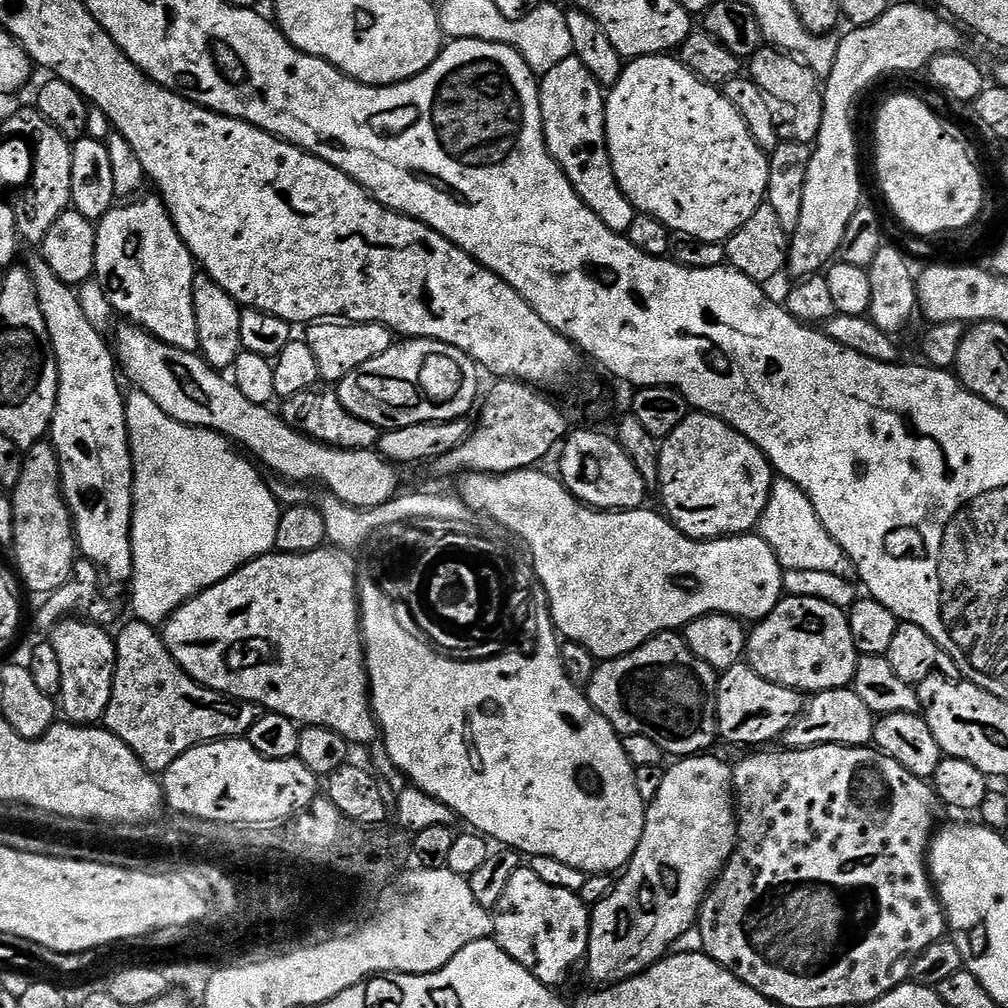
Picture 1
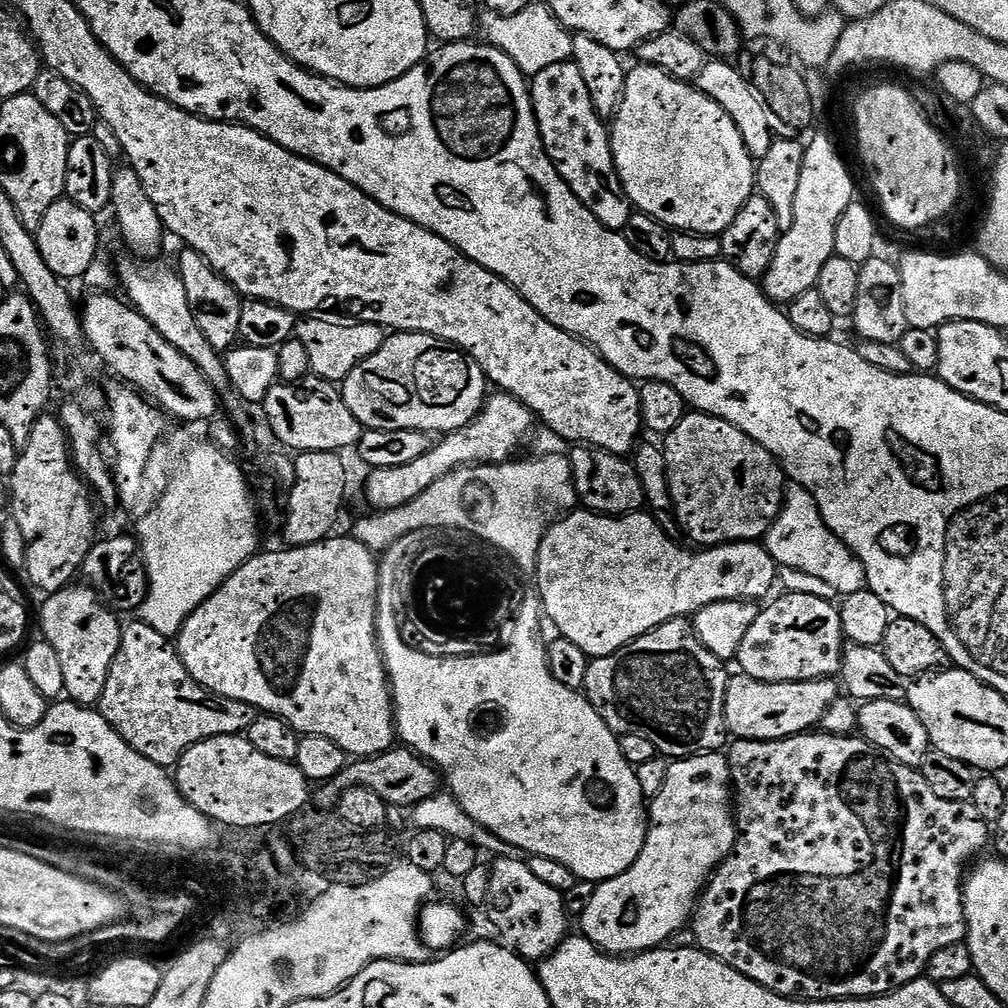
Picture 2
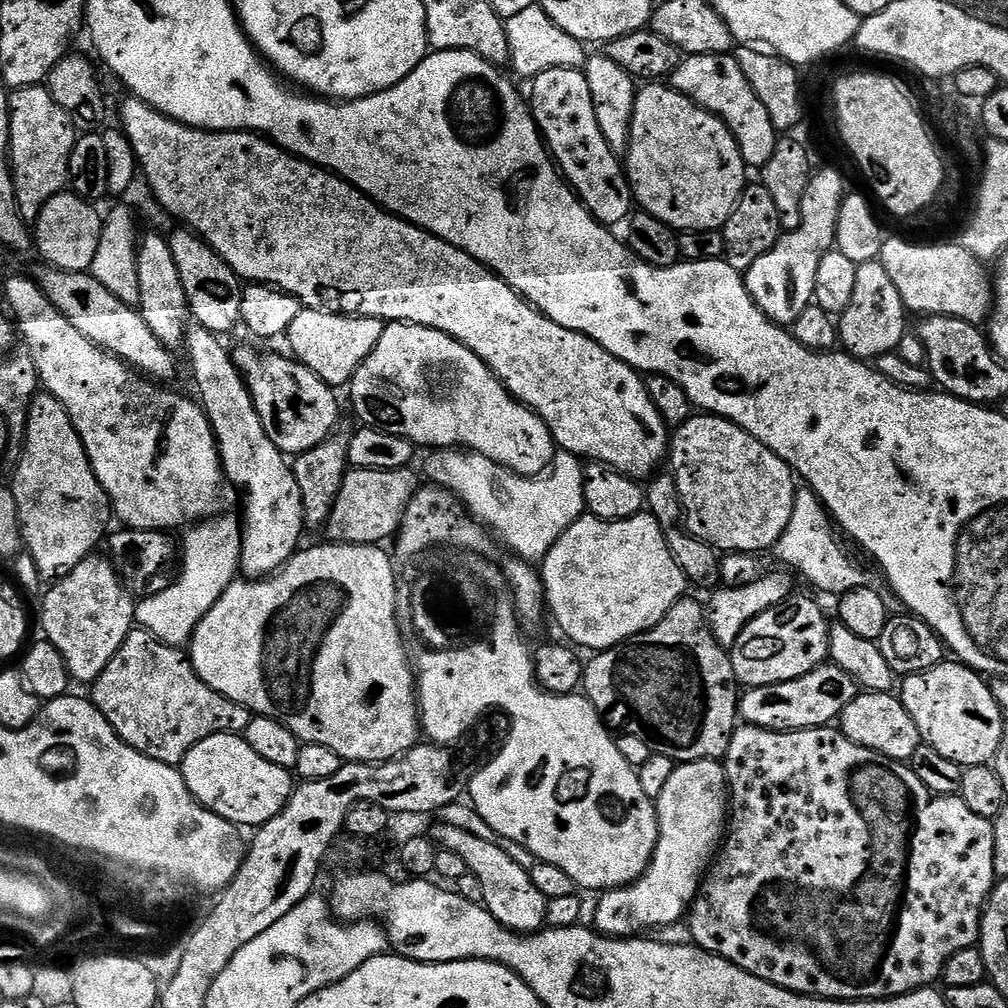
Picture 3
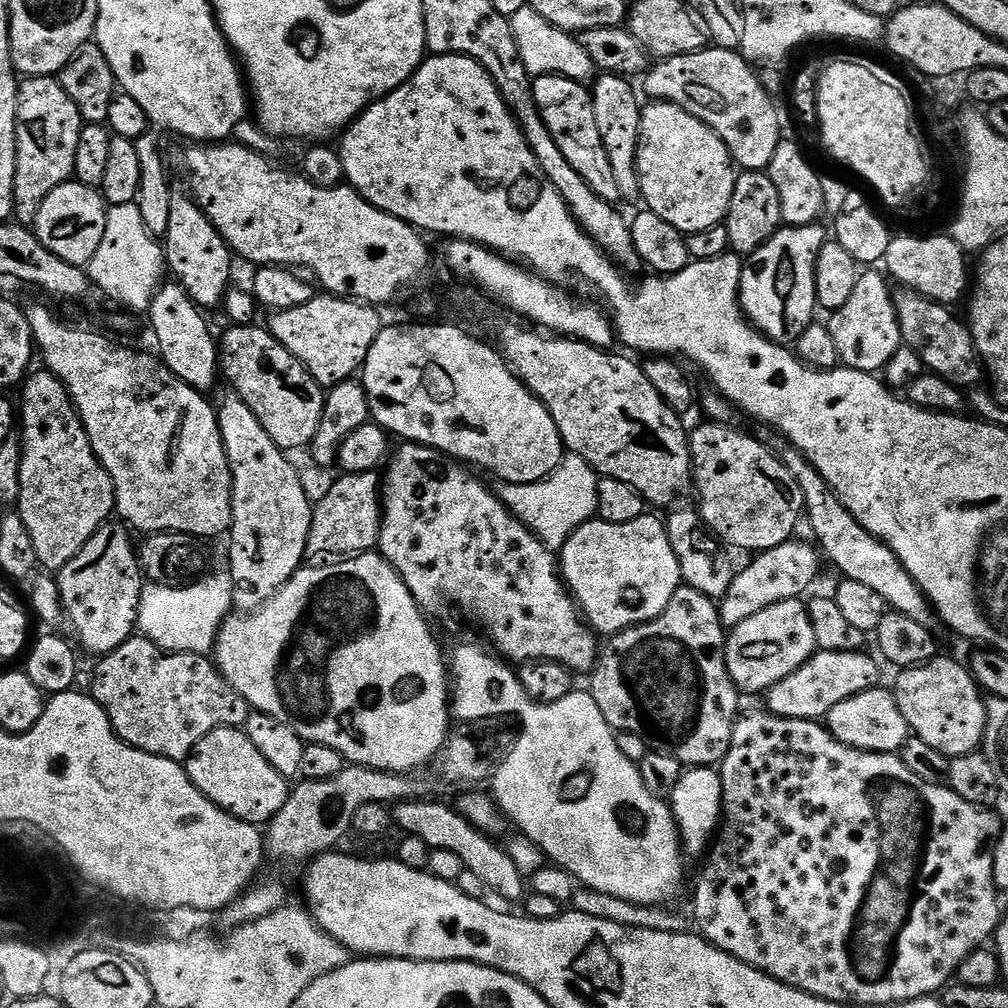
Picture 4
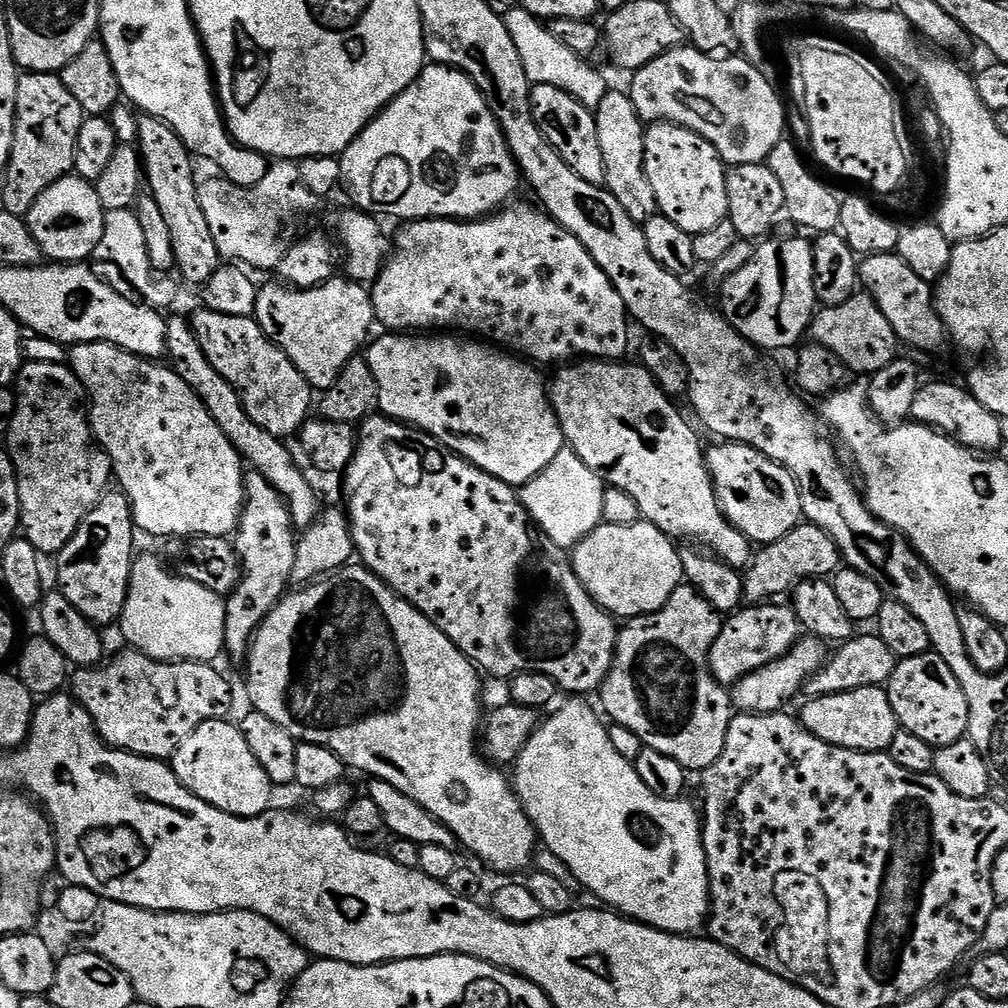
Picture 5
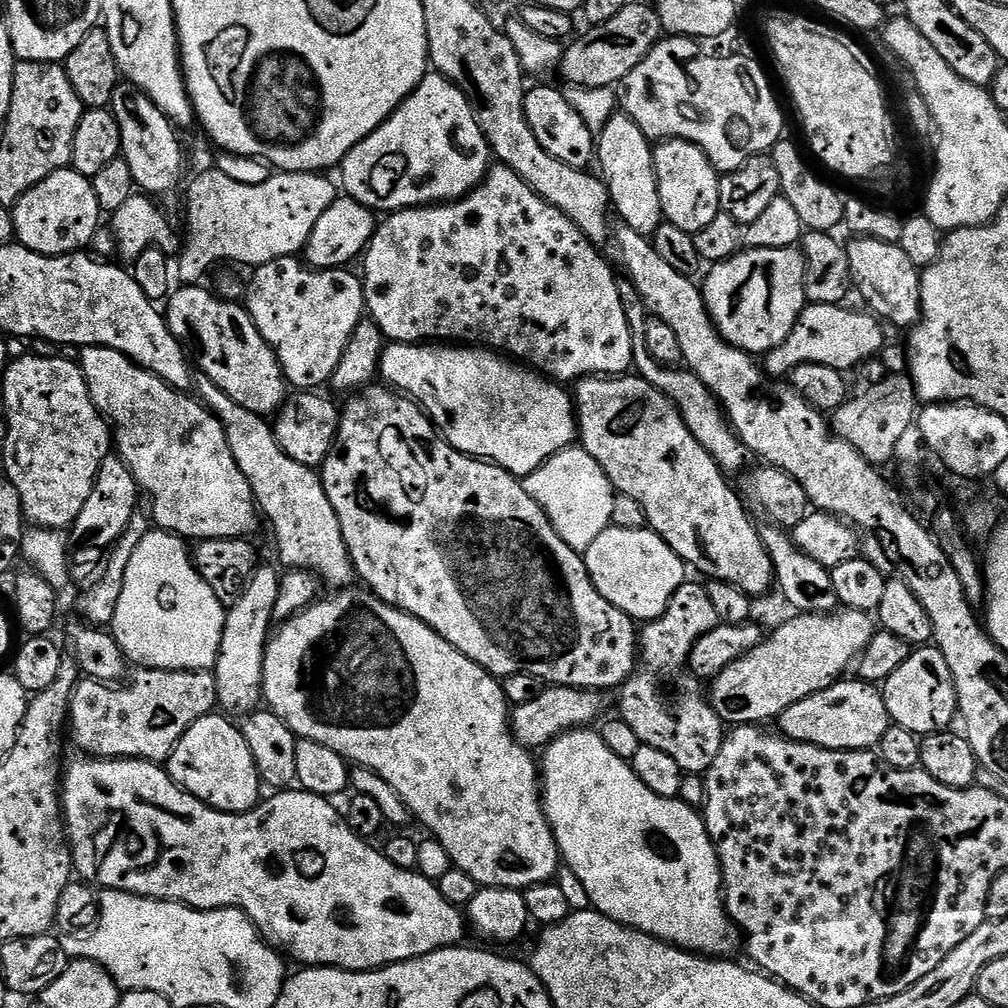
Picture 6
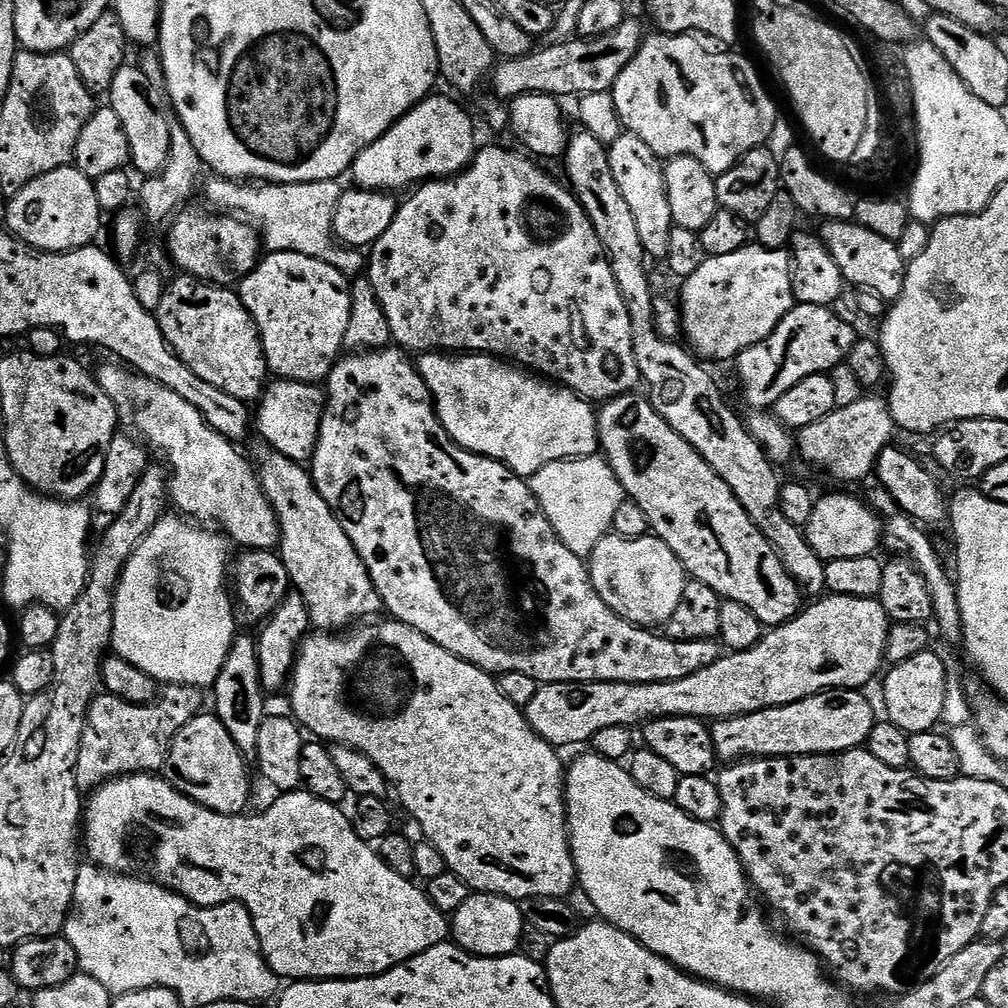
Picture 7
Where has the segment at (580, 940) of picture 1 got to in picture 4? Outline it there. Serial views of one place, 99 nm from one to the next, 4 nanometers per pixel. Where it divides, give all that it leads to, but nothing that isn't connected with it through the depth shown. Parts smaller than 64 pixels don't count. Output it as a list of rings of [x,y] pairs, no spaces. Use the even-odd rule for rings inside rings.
[[[429,798],[418,800],[401,800],[399,804],[391,809],[392,819],[395,827],[401,828],[404,836],[422,838],[428,847],[435,850],[450,850],[450,854],[458,854],[462,858],[465,869],[478,878],[482,878],[485,889],[497,892],[508,900],[523,901],[526,896],[526,880],[520,876],[518,869],[507,851],[495,844],[491,835],[485,834],[479,828],[475,828],[466,817],[461,816],[455,807],[447,808],[444,804],[435,804]]]

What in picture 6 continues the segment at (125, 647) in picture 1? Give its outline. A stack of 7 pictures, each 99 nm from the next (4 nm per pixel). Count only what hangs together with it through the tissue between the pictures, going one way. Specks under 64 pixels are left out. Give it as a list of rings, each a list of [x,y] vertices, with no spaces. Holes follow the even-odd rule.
[[[140,668],[130,680],[131,676],[123,686],[87,678],[77,684],[70,709],[70,736],[72,732],[77,746],[84,751],[81,753],[92,758],[150,760],[163,765],[182,734],[186,734],[198,718],[213,715],[220,702],[218,682],[212,670],[175,672]]]

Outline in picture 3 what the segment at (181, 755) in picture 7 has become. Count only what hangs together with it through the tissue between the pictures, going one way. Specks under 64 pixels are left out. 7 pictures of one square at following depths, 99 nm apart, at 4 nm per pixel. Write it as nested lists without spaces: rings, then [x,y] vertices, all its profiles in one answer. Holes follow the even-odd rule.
[[[219,732],[198,742],[198,746],[185,754],[182,771],[188,792],[203,808],[209,808],[234,825],[245,824],[249,830],[270,822],[270,818],[284,809],[294,791],[293,773],[274,766],[274,762],[266,762],[243,735],[235,732]]]

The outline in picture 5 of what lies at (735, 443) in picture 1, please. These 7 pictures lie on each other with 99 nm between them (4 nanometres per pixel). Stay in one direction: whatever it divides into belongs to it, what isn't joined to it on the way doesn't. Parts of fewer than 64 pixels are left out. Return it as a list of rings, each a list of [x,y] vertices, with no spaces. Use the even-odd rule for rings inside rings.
[[[731,442],[717,443],[717,448],[709,447],[706,452],[708,473],[712,476],[712,484],[716,487],[716,497],[724,516],[745,536],[753,545],[763,546],[778,542],[790,530],[797,528],[804,520],[804,507],[802,506],[802,493],[796,480],[784,467],[745,444]]]

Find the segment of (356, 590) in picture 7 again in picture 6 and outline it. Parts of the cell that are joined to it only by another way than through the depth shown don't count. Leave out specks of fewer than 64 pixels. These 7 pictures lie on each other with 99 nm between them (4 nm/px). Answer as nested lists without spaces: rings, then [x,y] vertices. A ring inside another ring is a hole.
[[[197,375],[194,388],[200,391],[198,396],[204,407],[224,425],[230,454],[234,454],[238,470],[242,470],[246,482],[250,482],[252,496],[263,519],[265,516],[276,531],[276,552],[285,564],[283,567],[311,572],[332,590],[353,587],[357,579],[356,569],[348,557],[338,514],[334,514],[334,506],[330,506],[330,498],[326,498],[321,473],[302,466],[302,462],[294,462],[277,442],[273,425],[265,417],[238,406],[238,402],[234,402],[230,394],[218,390],[208,376]]]

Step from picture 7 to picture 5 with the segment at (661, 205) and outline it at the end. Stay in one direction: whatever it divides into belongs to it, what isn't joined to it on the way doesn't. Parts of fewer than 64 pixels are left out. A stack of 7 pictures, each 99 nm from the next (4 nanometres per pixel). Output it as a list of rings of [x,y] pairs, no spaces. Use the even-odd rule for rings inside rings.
[[[609,90],[606,98],[602,98],[602,102],[594,111],[598,126],[598,142],[602,146],[602,162],[606,162],[606,178],[603,185],[610,194],[614,194],[614,198],[618,198],[622,210],[626,210],[626,214],[630,214],[630,218],[634,218],[634,222],[642,226],[658,212],[654,189],[650,186],[650,178],[646,178],[644,169],[645,121],[640,119],[627,91]]]

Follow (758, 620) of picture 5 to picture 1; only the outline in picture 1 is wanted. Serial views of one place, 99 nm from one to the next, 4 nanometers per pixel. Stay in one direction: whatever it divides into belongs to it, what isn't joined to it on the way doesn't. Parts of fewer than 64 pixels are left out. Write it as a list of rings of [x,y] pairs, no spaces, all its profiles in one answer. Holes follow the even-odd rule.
[[[788,594],[753,628],[746,645],[746,660],[762,678],[805,694],[846,688],[855,681],[858,653],[854,634],[850,634],[848,612],[838,605],[816,596]]]

